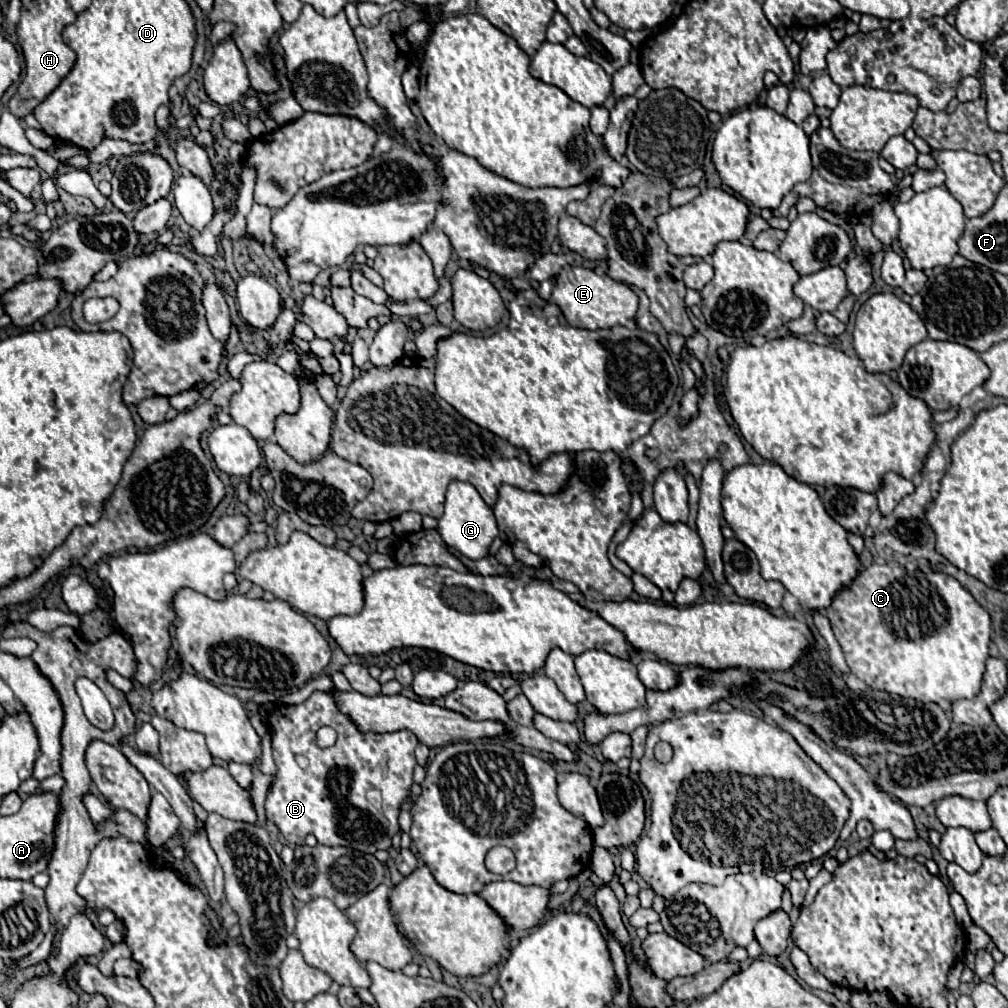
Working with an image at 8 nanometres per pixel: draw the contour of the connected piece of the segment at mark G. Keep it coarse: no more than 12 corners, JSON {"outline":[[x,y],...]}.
{"outline":[[453,480],[437,532],[485,558],[497,522],[473,484]]}

